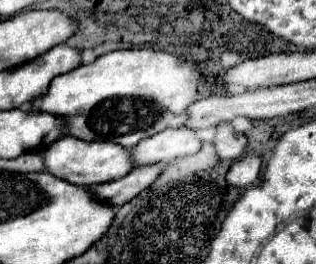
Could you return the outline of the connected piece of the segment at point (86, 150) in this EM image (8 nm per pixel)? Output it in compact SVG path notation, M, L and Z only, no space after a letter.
M64 135L64 137L60 137L60 141L50 143L50 147L44 147L40 151L40 155L44 159L48 173L52 173L54 177L60 177L68 183L82 185L82 187L92 187L98 183L114 181L114 179L126 175L134 167L130 151L124 149L122 145L114 145L110 141L86 143L86 141L78 141L76 137L70 137L70 135Z

